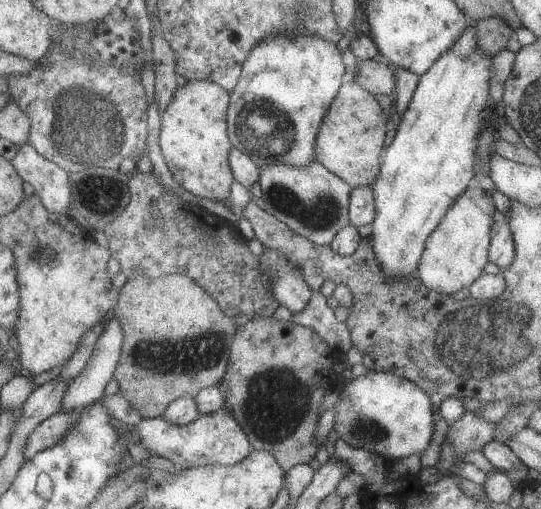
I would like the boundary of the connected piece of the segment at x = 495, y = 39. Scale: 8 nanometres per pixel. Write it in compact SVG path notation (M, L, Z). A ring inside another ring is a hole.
M500 17L480 19L474 28L479 47L491 57L506 49L506 42L510 38L515 38L515 30Z

